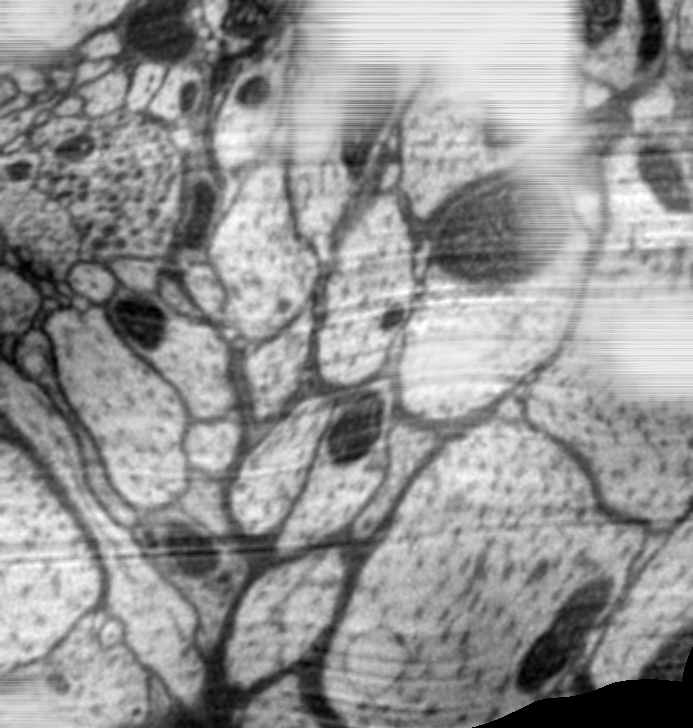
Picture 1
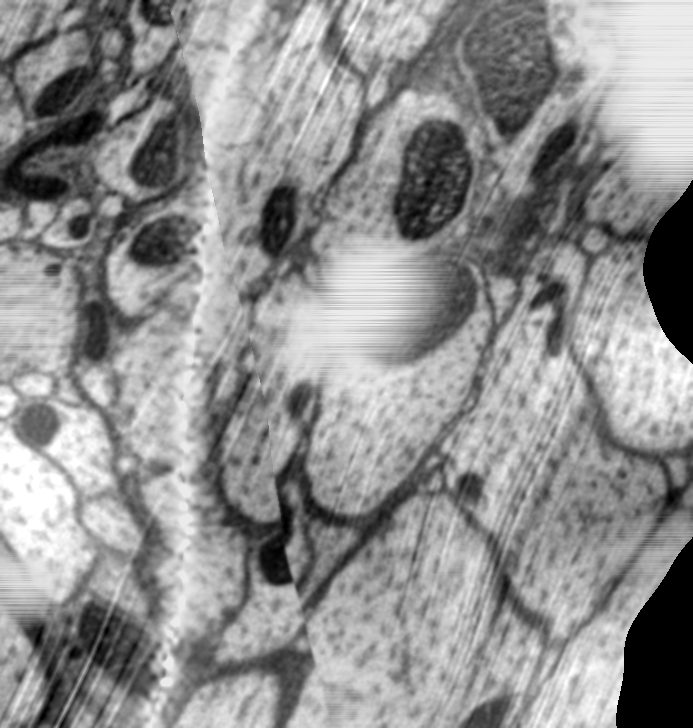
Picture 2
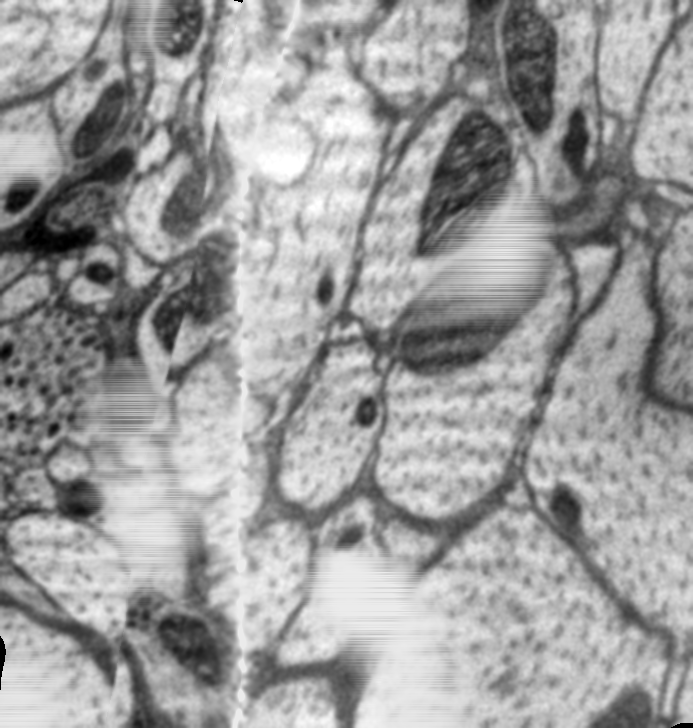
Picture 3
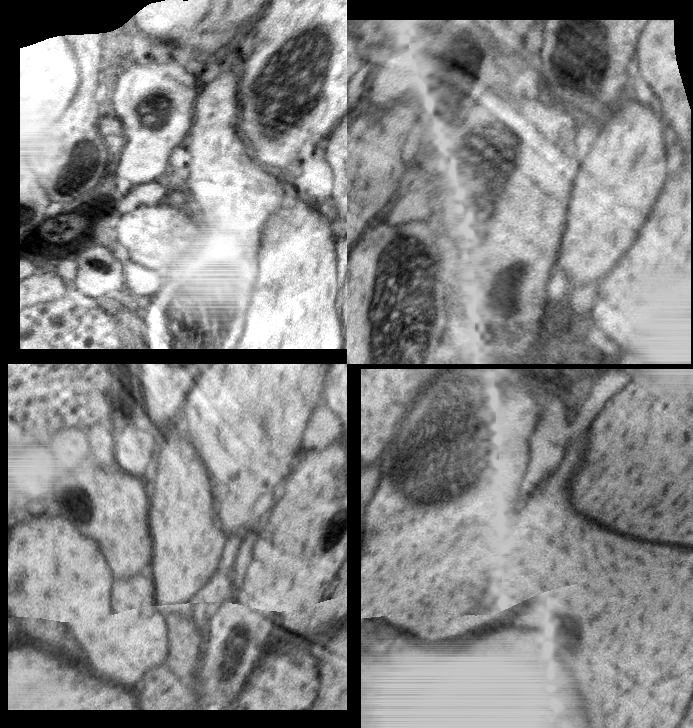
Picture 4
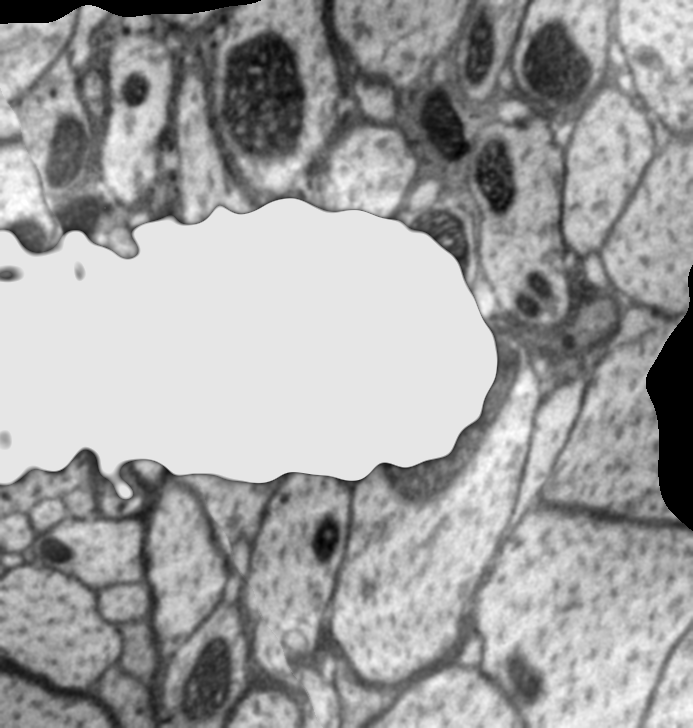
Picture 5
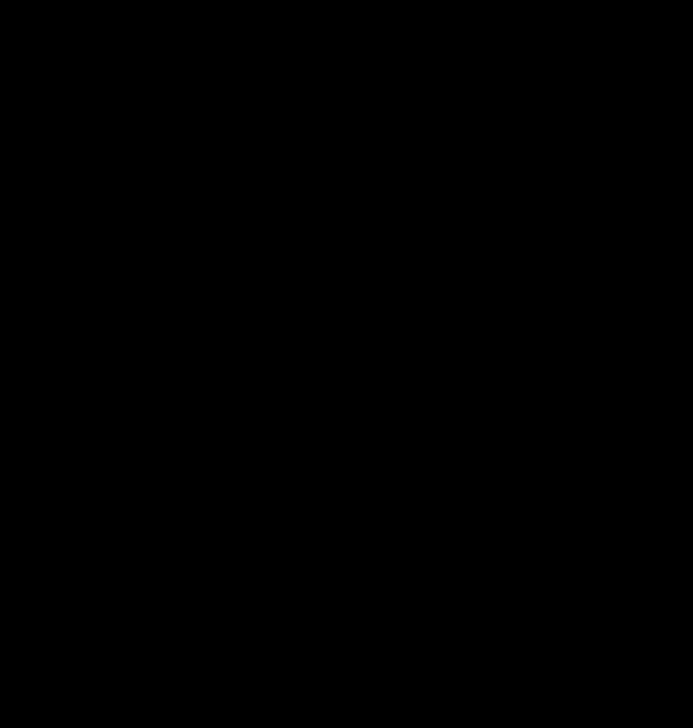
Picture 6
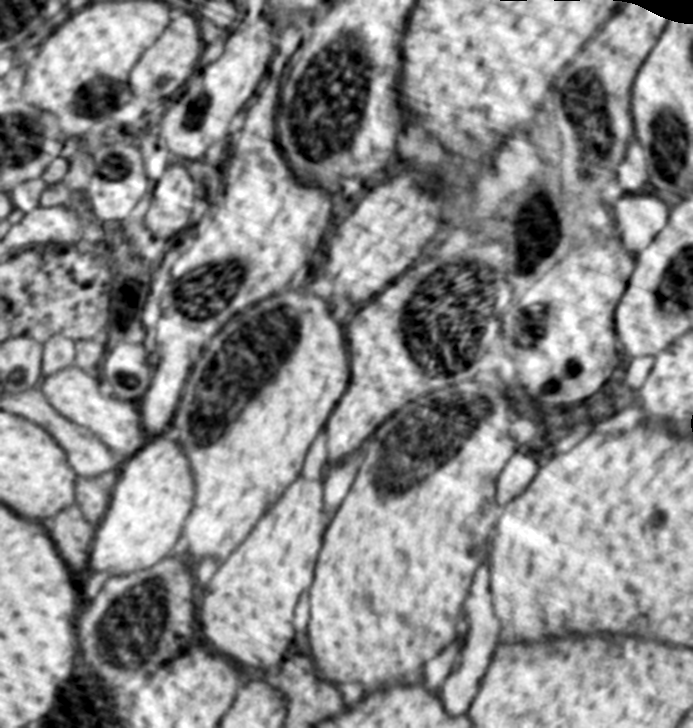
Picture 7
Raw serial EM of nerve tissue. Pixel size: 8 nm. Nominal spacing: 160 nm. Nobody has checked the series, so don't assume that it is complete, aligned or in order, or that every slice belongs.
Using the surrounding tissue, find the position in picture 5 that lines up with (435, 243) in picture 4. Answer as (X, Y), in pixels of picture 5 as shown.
(465, 203)

